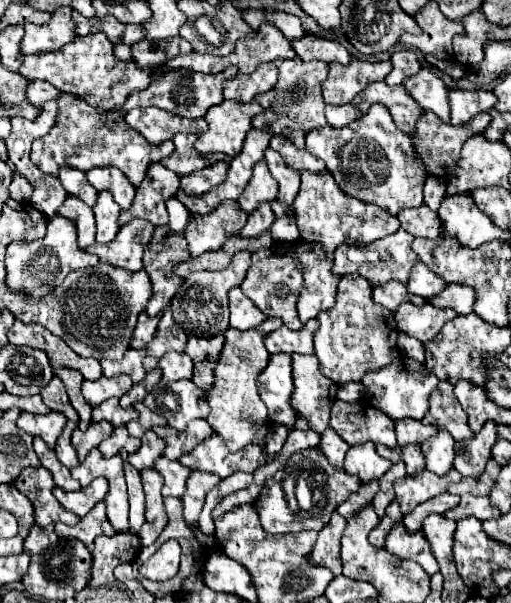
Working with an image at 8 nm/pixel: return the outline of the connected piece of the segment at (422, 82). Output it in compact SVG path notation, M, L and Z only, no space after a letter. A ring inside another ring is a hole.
M420 69L414 77L406 77L402 83L410 97L422 105L422 109L434 111L442 121L450 121L450 105L448 105L448 89L442 79L436 77L430 69Z

